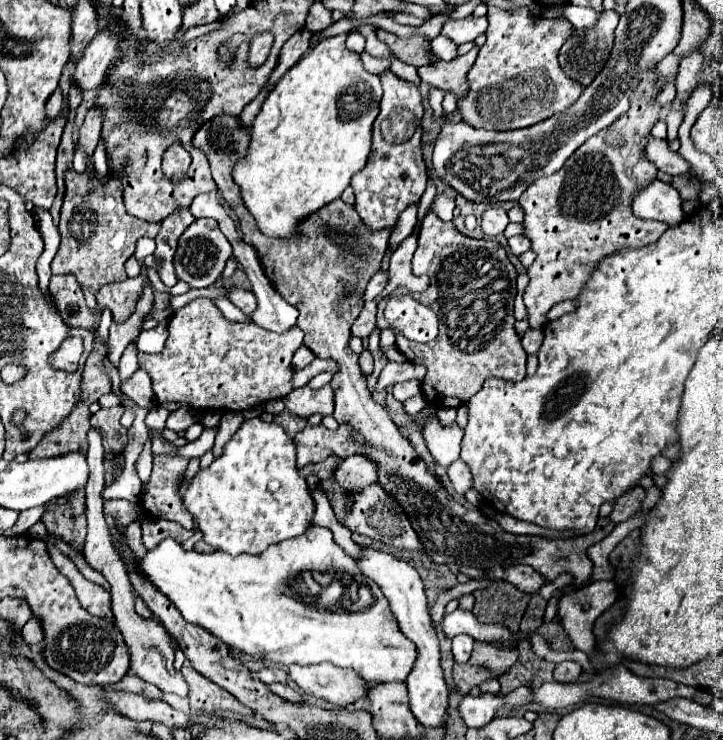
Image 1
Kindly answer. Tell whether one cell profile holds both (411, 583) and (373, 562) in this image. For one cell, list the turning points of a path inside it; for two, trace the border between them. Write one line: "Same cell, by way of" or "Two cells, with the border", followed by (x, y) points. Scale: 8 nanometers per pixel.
Same cell, by way of (392, 571)

